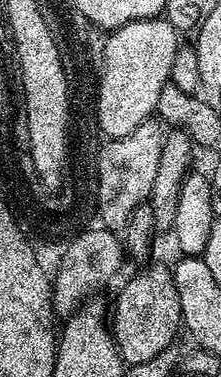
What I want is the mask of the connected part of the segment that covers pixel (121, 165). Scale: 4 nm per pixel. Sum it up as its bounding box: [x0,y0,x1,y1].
[95,117,162,223]

